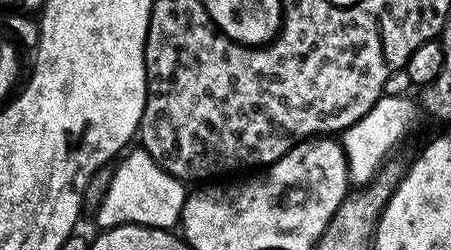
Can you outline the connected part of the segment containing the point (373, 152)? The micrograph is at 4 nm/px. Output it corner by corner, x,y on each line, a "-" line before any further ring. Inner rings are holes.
384,95
374,104
371,112
367,112
367,116
363,116
358,122
351,124
346,130
341,131
339,141
341,147
345,150
345,159
347,160
347,168
349,169
349,180
354,187
360,188
366,186
375,177
381,165
396,151
393,149
404,140
405,133
416,124
419,110
415,105
414,99
412,102
410,98
409,96

